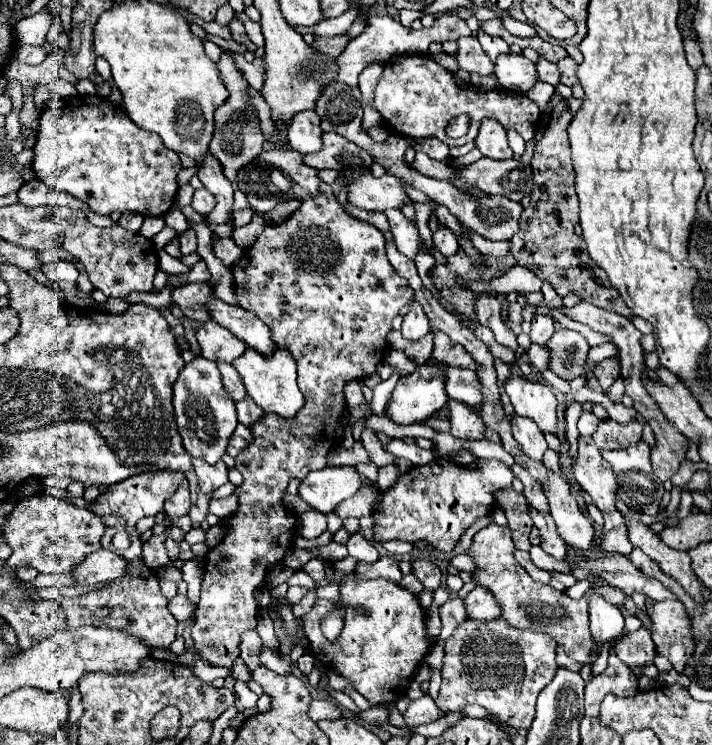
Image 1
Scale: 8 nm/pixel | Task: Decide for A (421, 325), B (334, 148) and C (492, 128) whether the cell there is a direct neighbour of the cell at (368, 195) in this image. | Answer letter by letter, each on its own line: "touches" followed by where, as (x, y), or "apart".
A: apart
B: touches (358, 176)
C: apart

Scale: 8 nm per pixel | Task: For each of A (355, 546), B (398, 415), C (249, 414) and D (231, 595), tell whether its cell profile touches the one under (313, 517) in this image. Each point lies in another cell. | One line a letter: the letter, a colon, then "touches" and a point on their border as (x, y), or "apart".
A: apart
B: apart
C: apart
D: touches (296, 524)

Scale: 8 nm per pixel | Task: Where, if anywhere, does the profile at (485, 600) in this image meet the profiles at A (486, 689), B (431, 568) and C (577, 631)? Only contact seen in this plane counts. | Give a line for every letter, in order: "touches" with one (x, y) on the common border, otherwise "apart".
A: touches (483, 620)
B: apart
C: touches (493, 596)

